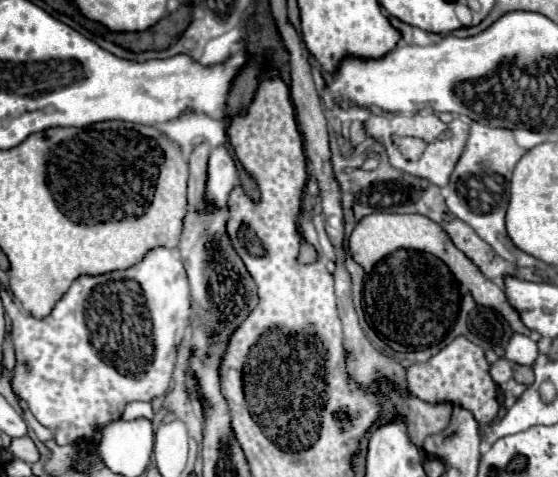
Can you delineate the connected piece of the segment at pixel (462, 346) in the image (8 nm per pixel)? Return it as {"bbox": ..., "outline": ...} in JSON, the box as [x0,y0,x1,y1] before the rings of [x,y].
{"bbox":[407,336,501,426],"outline":[[[459,336],[449,346],[445,346],[437,356],[423,364],[413,364],[407,370],[409,392],[429,404],[461,404],[461,408],[469,408],[473,418],[483,426],[497,418],[499,414],[499,396],[501,388],[489,374],[489,362],[485,358],[485,350],[477,344]]]}

